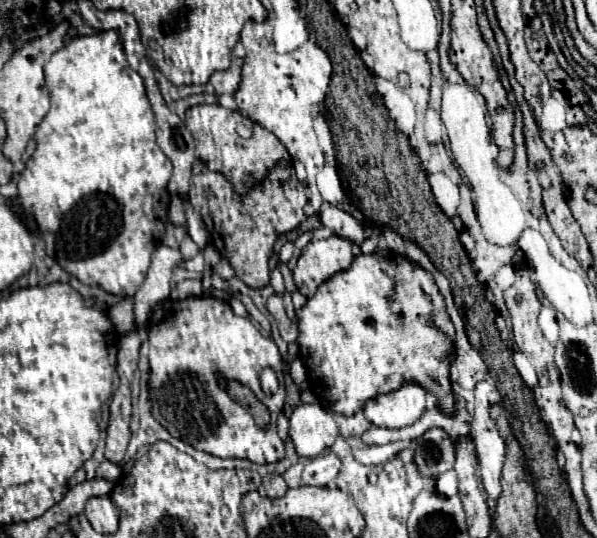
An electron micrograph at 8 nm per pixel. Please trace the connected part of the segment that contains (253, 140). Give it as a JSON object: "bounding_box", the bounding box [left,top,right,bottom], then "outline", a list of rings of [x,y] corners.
{"bounding_box":[185,104,285,194],"outline":[[[199,104],[187,110],[185,118],[197,144],[197,158],[203,160],[209,170],[227,176],[237,194],[245,194],[255,182],[259,182],[281,158],[285,158],[285,146],[277,136],[237,110],[227,110],[221,104]]]}

